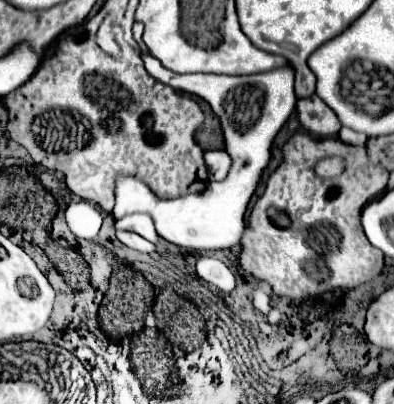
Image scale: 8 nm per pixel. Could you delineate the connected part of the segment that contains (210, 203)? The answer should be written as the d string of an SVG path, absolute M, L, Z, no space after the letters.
M141 55L145 61L147 71L157 81L173 87L175 91L191 93L205 99L215 115L221 121L223 135L225 135L225 149L229 151L233 165L221 183L211 183L199 193L191 193L185 197L175 199L161 199L153 195L153 203L145 203L147 195L153 193L141 179L131 175L117 175L115 177L115 207L113 217L119 219L129 213L147 213L153 219L155 231L169 243L185 247L185 249L229 249L239 245L241 233L245 231L245 211L249 199L255 193L255 187L261 179L261 171L267 167L271 157L271 145L279 129L285 125L287 117L296 107L294 92L295 71L291 65L257 73L245 77L231 77L231 75L213 75L213 73L173 73L163 67L153 55Z

